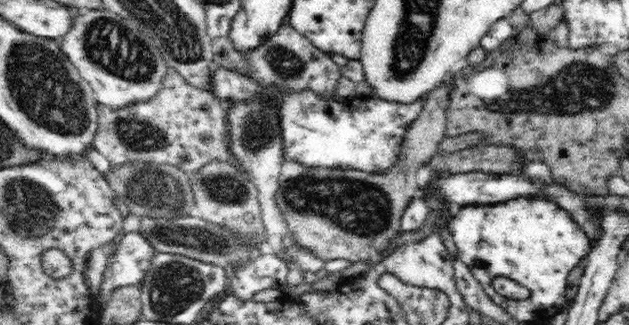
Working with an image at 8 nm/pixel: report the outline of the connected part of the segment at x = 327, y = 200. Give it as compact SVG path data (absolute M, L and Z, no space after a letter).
M447 82L424 98L420 115L410 123L404 135L399 159L385 173L311 168L288 159L282 162L275 198L294 242L324 261L344 259L352 264L364 261L372 267L395 250L394 239L403 233L401 221L406 208L410 207L411 199L420 197L416 181L418 170L440 151L440 143L446 137Z

